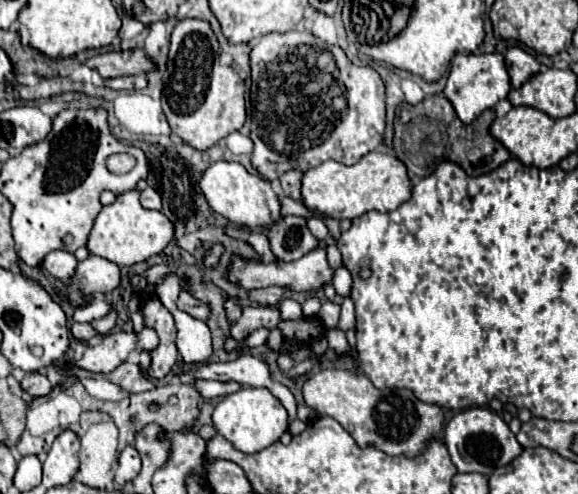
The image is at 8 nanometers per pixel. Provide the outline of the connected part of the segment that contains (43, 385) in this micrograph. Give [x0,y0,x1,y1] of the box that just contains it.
[21,372,51,398]

